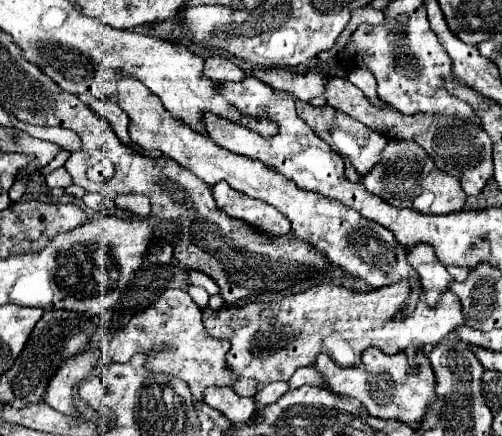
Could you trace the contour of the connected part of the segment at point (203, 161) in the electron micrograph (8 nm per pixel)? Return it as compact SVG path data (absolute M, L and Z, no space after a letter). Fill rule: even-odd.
M132 77L118 79L118 105L130 115L130 137L142 149L160 149L164 157L174 159L178 165L198 175L210 187L218 181L226 181L236 191L270 203L292 221L292 231L298 239L314 245L316 249L322 249L332 265L344 267L348 273L362 277L372 287L384 287L400 279L410 279L412 295L408 299L408 309L416 307L420 297L420 277L416 277L416 271L412 271L412 267L408 265L406 249L400 247L392 231L360 217L358 211L344 207L338 201L298 189L296 183L284 179L284 175L268 169L260 161L240 157L228 149L218 147L208 135L192 131L186 123L174 119L168 111L164 111L160 99L156 99L152 91L148 91Z

